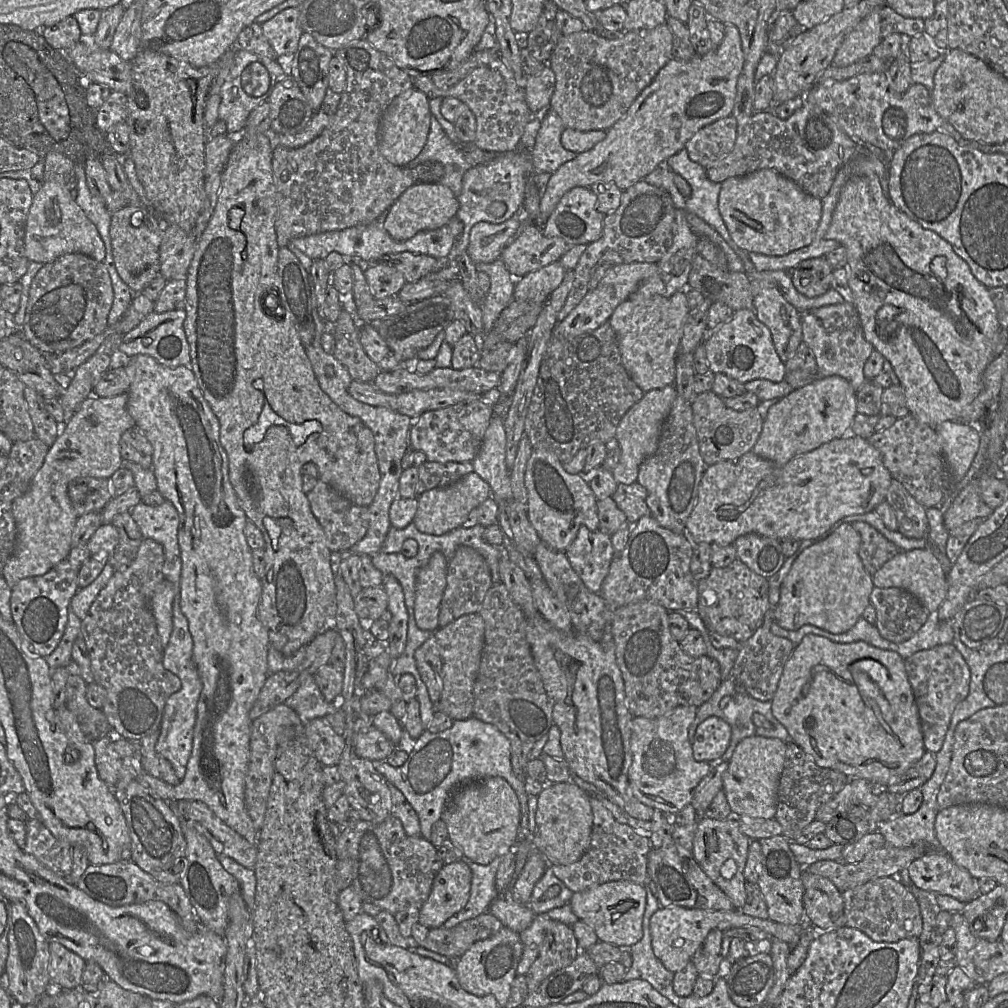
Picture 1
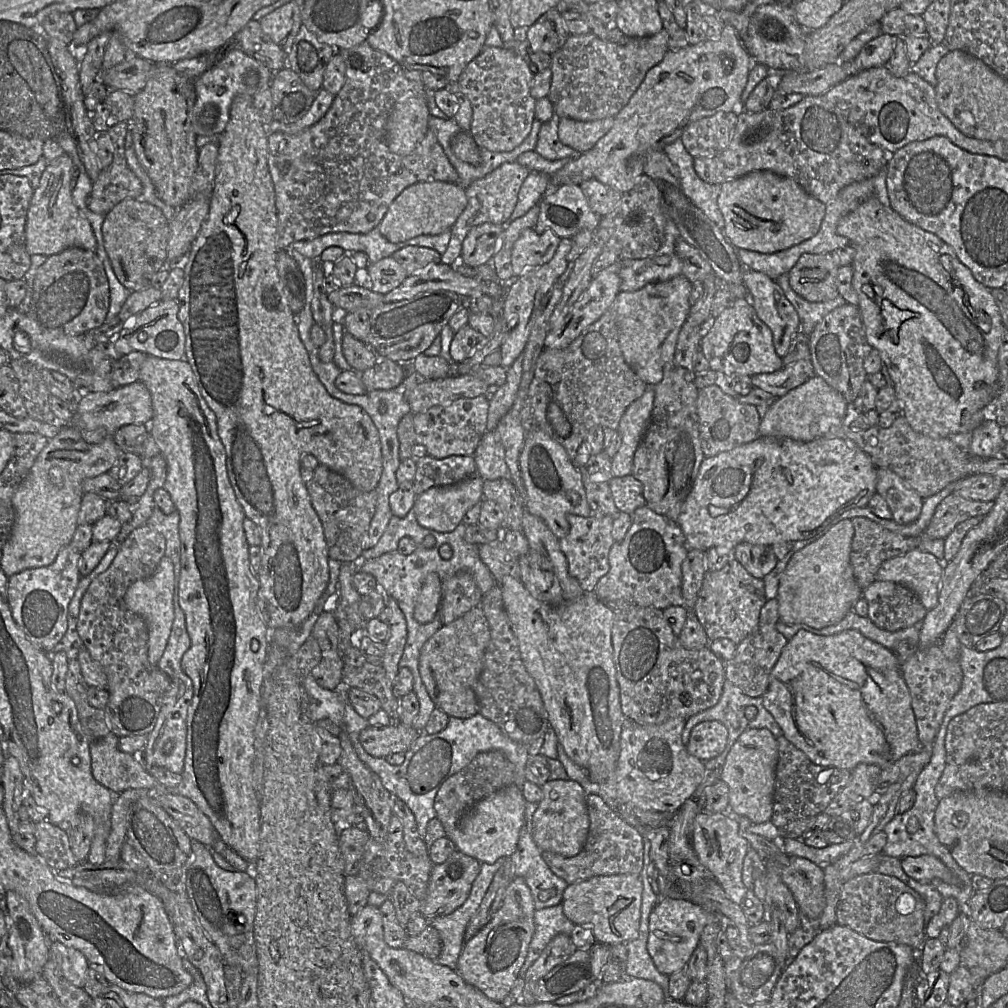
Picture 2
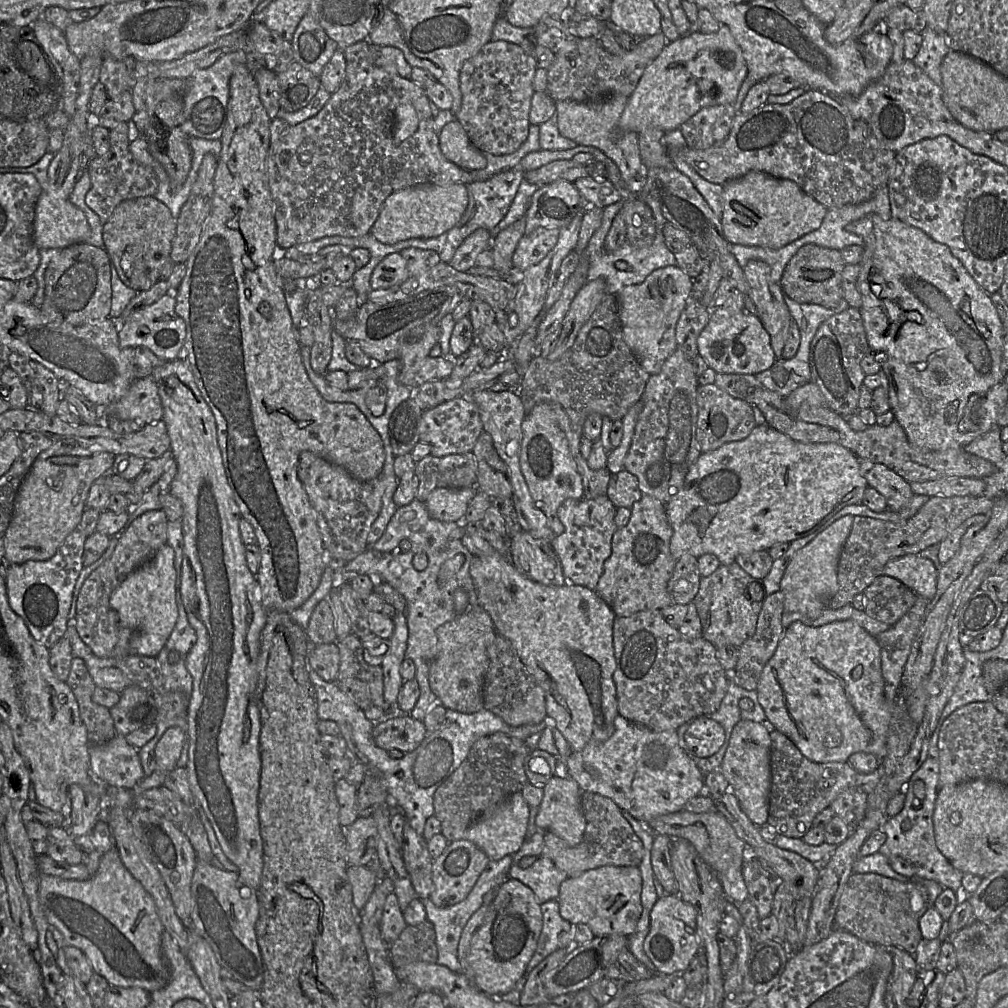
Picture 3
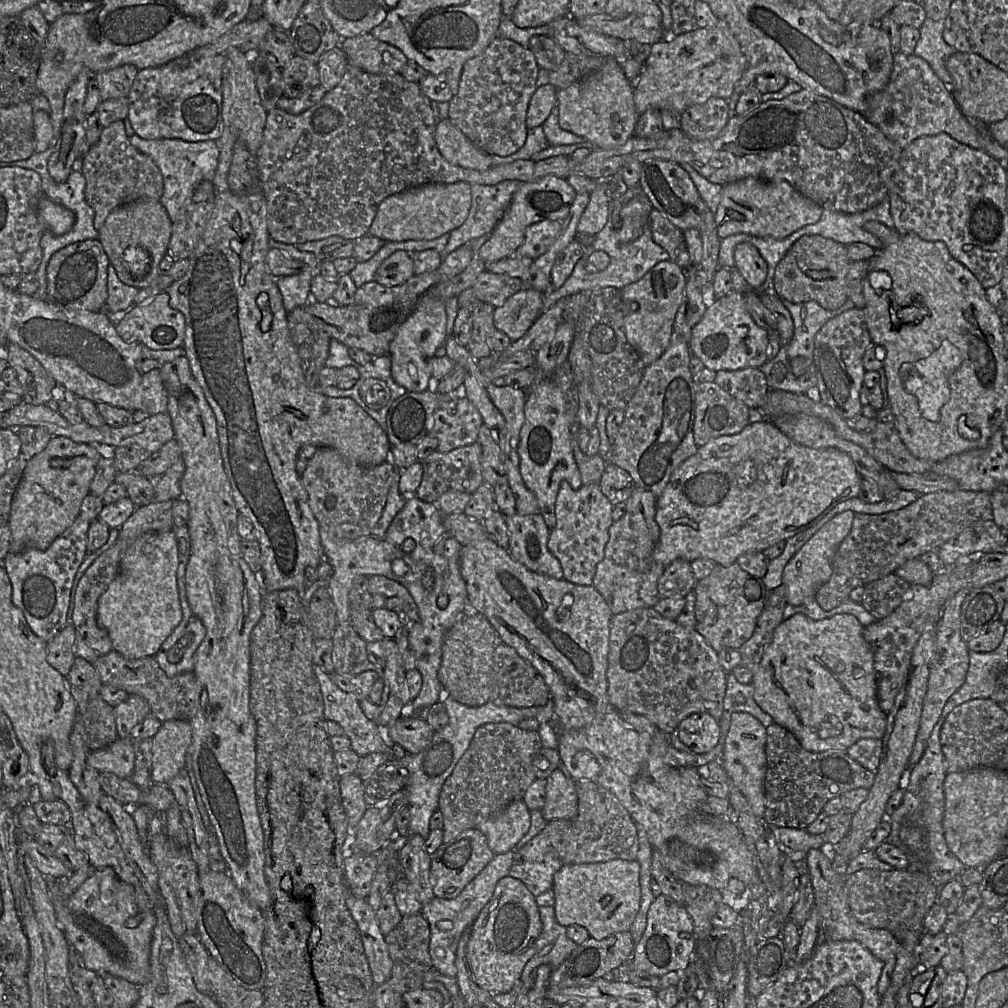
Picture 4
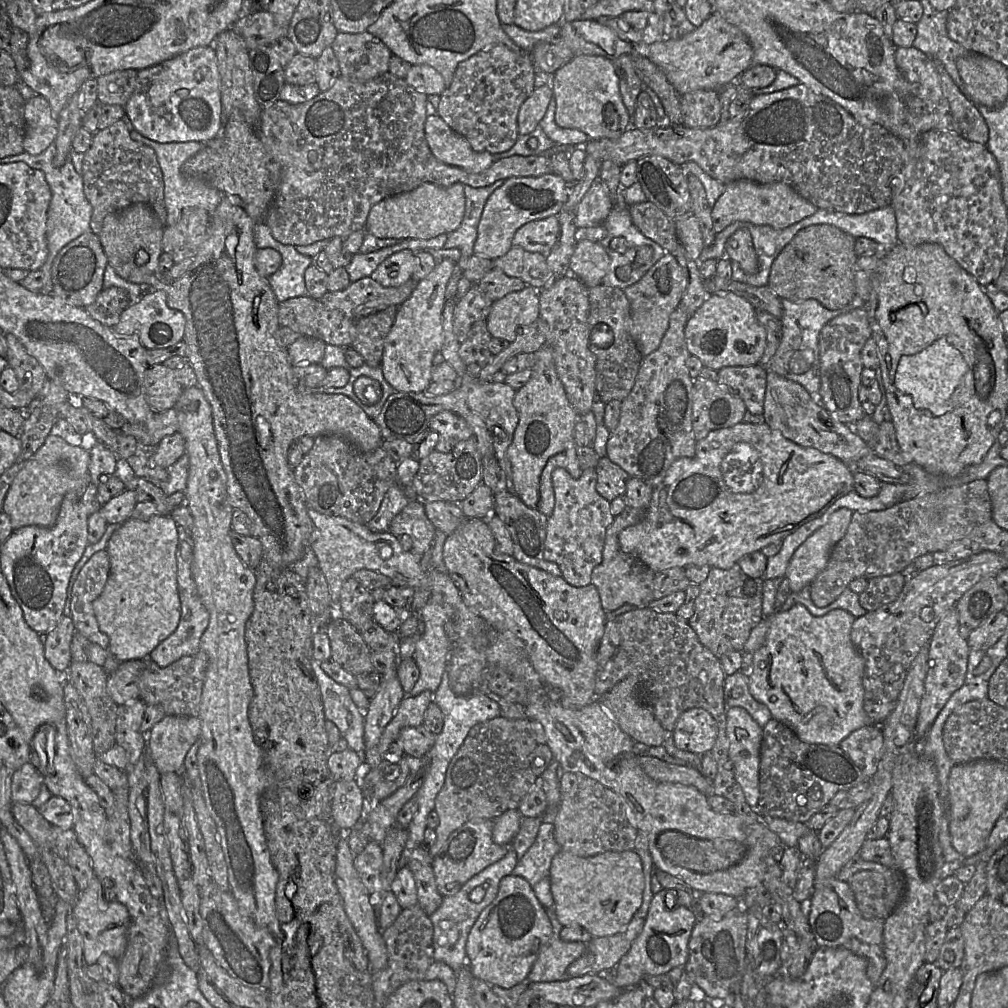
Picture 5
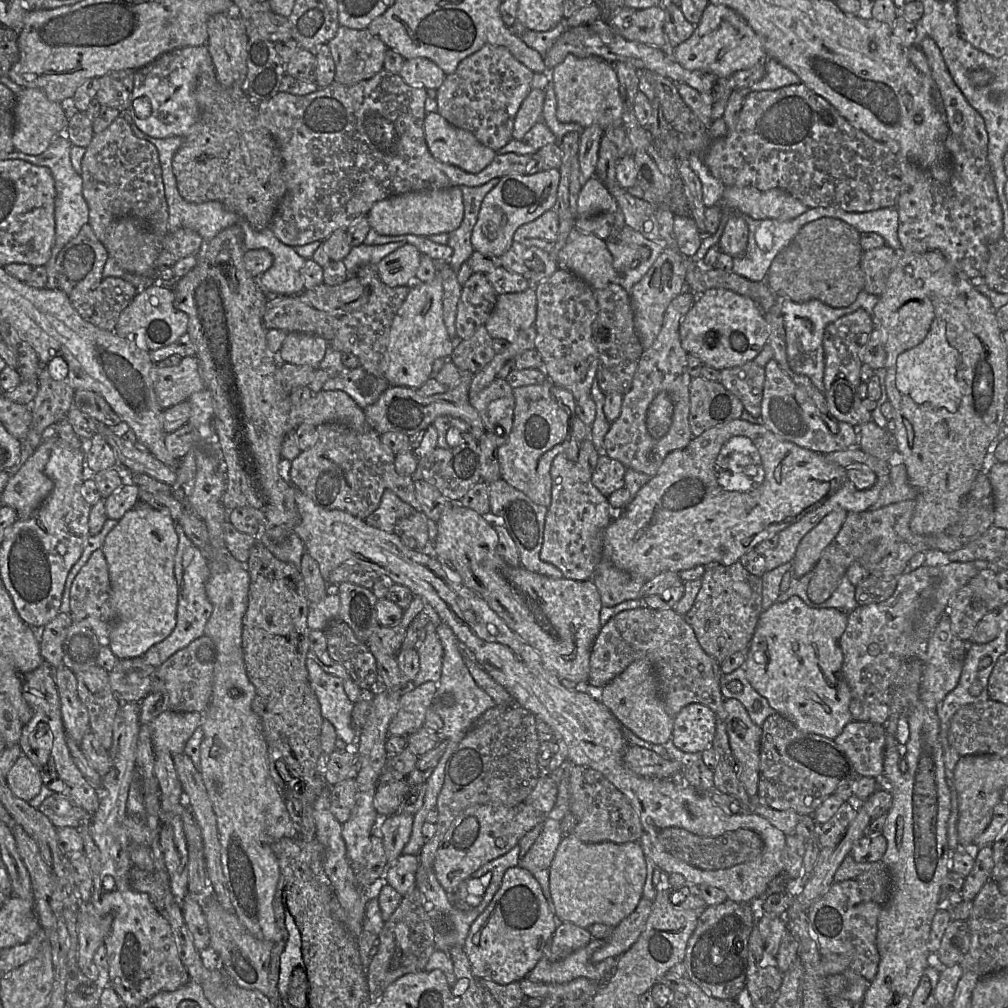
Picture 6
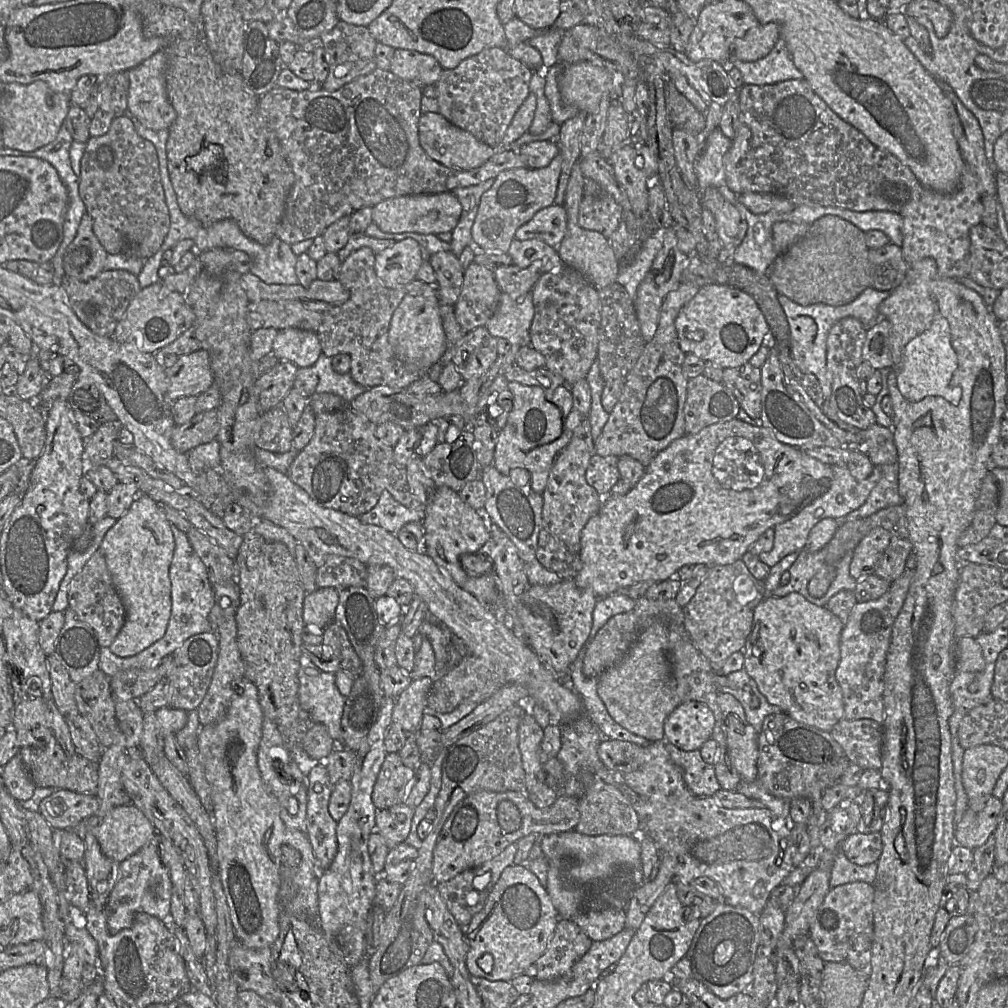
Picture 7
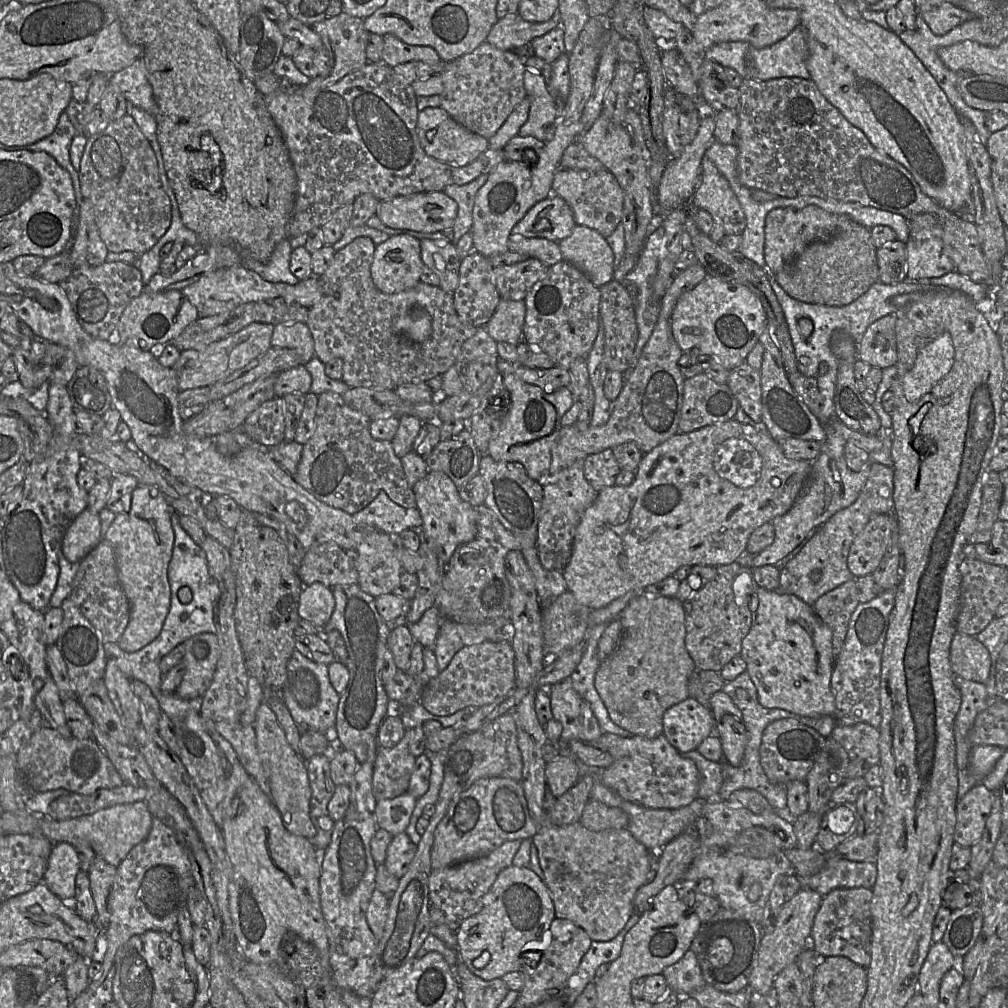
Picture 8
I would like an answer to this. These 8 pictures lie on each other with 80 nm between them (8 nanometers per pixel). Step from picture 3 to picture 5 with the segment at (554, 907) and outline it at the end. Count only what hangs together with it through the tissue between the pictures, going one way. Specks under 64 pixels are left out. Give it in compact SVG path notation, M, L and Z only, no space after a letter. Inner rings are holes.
M545 908L552 925L552 935L541 945L538 957L526 980L533 982L553 982L568 979L567 968L578 959L586 949L586 943L568 942L560 938L563 927L553 908Z

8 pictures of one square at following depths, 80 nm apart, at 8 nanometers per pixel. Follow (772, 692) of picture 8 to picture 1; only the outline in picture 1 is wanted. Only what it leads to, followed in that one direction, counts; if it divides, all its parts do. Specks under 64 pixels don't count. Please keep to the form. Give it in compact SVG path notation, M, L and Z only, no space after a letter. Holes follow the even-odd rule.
M815 634L805 635L801 642L794 647L791 656L787 660L778 687L770 702L773 716L785 727L790 740L810 755L818 766L842 772L849 779L866 779L878 789L883 789L892 777L905 773L926 752L918 707L907 678L904 659L892 650L880 649L864 641L837 643Z

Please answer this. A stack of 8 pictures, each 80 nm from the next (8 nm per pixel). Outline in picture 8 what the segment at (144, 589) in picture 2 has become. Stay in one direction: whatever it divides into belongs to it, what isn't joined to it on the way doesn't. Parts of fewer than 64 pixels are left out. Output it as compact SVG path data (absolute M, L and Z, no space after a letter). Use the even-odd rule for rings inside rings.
M139 484L131 493L129 511L116 514L104 539L113 547L117 575L130 604L129 620L117 644L125 652L136 652L157 638L170 607L167 569L174 532L171 508L158 488Z

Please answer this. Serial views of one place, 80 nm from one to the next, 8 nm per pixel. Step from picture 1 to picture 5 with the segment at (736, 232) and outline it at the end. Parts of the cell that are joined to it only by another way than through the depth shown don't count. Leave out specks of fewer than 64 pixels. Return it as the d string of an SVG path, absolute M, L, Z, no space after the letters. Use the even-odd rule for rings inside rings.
M747 179L732 181L725 188L711 211L713 229L716 234L736 221L755 225L769 225L775 229L784 229L814 214L818 208L801 197L789 185L778 183L757 183Z

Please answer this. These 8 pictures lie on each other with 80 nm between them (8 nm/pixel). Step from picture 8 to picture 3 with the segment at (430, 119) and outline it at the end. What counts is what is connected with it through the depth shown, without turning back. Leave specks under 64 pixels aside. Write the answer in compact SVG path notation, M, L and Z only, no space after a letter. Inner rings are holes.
M458 120L447 123L439 134L439 145L446 159L465 170L484 169L487 159L473 145L467 132Z

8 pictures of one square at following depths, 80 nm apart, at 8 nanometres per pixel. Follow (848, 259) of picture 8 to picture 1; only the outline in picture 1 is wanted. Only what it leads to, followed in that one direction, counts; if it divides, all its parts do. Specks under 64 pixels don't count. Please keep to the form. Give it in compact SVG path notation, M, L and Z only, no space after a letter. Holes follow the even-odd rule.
M824 256L803 260L790 273L798 292L809 298L823 295L831 288L833 268Z

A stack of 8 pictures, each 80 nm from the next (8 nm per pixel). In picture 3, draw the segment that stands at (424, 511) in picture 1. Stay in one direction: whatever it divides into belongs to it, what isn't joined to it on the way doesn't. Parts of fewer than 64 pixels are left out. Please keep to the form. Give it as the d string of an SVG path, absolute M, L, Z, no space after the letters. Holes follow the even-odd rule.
M476 486L467 488L436 488L425 501L431 518L441 522L460 521L478 491Z

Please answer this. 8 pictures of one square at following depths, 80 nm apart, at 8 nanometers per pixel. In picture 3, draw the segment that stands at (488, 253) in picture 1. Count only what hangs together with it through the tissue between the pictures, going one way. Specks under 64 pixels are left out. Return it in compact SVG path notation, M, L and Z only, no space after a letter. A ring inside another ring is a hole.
M476 229L458 247L449 265L460 272L467 272L477 265L477 257L481 252L492 249L493 239L489 230Z

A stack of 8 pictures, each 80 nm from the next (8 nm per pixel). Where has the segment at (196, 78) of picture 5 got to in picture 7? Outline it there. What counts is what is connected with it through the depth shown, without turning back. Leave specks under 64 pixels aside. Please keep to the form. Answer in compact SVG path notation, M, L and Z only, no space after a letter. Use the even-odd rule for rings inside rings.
M160 50L128 70L130 85L127 112L136 117L145 127L156 131L168 130L176 119L176 111L168 99L166 89L167 64L166 51Z

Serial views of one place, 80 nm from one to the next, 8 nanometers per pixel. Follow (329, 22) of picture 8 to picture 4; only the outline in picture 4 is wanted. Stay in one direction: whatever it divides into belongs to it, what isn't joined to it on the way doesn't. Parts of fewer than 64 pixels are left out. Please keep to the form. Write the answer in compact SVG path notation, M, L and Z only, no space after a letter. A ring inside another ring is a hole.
M371 33L342 39L340 48L346 55L347 65L370 74L401 74L408 63L399 49L377 40Z

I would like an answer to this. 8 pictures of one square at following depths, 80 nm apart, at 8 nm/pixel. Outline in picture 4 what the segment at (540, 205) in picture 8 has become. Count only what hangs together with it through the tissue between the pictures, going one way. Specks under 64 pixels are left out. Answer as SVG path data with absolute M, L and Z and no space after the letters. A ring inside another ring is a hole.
M543 220L527 227L523 243L515 250L513 257L536 259L544 254L556 240L561 221Z

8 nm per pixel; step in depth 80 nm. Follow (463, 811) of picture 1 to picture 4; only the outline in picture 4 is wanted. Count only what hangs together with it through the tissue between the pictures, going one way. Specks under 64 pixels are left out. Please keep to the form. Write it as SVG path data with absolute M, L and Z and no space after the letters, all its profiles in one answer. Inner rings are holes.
M518 800L477 828L485 835L493 853L499 855L515 850L529 827L530 811L522 800Z

